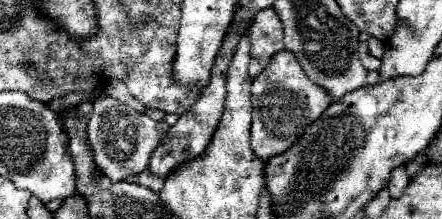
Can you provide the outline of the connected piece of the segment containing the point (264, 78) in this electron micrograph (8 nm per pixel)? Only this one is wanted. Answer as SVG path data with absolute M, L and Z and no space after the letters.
M276 52L268 66L254 78L252 82L252 150L260 160L268 160L272 156L278 156L286 152L294 142L304 134L306 126L316 122L322 114L324 108L332 104L332 96L328 94L326 88L320 88L320 84L312 82L298 58L288 52Z

